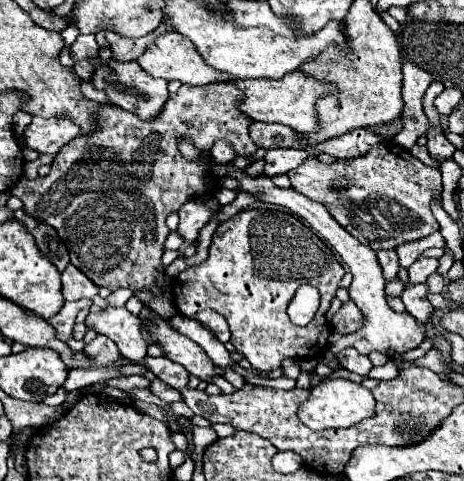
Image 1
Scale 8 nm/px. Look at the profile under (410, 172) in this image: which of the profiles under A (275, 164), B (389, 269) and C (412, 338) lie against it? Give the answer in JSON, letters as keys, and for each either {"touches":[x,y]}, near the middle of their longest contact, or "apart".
{"A":{"touches":[300,165]},"B":{"touches":[385,249]},"C":{"touches":[334,218]}}

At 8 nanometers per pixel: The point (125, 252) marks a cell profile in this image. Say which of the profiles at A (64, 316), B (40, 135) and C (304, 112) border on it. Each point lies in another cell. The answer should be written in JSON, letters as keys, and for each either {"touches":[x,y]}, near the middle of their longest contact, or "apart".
{"A":"apart","B":{"touches":[66,143]},"C":{"touches":[242,101]}}

